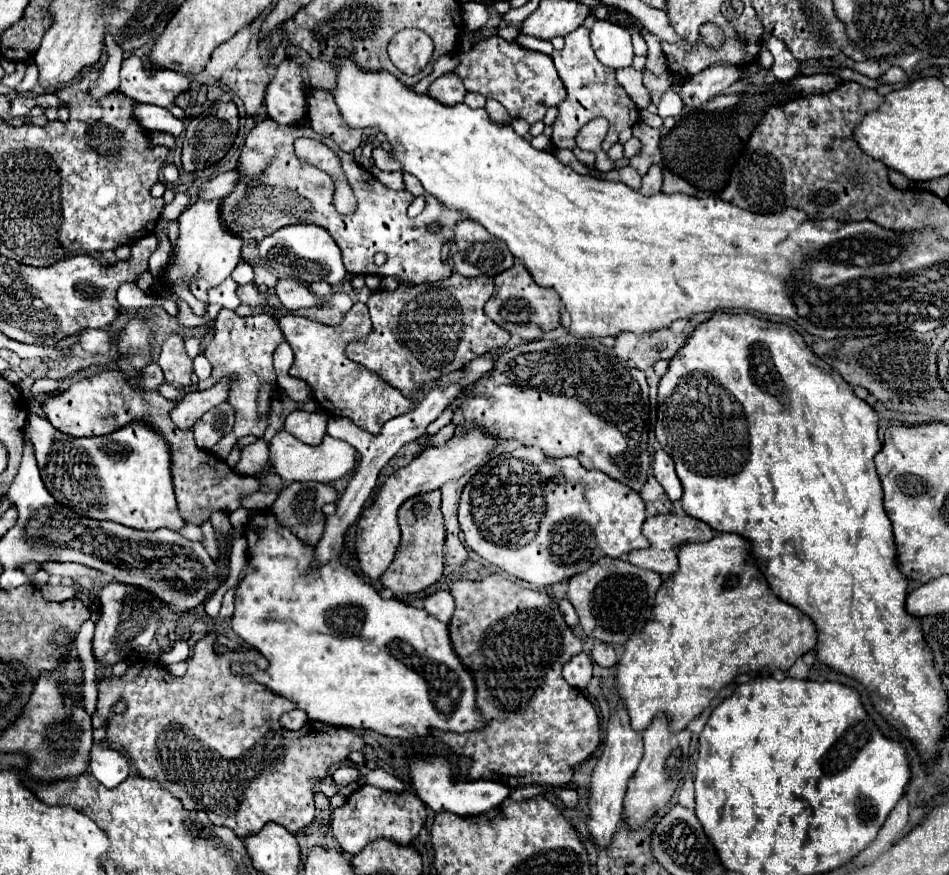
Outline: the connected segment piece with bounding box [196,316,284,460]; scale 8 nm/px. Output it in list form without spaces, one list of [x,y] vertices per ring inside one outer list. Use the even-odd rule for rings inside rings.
[[[220,316],[216,318],[214,336],[212,336],[210,344],[206,346],[206,350],[202,352],[212,364],[212,376],[196,384],[197,391],[204,391],[212,388],[222,378],[228,378],[228,382],[230,382],[226,402],[236,412],[236,424],[234,424],[232,432],[228,436],[224,436],[210,450],[216,458],[224,460],[230,454],[232,446],[242,436],[248,436],[248,434],[254,434],[256,438],[264,436],[264,432],[268,428],[268,414],[258,412],[258,394],[264,384],[272,384],[278,378],[276,370],[272,366],[272,354],[282,340],[284,338],[282,338],[282,330],[278,328],[278,324],[264,324],[264,330],[252,330],[248,324],[236,326],[236,320],[220,320]]]

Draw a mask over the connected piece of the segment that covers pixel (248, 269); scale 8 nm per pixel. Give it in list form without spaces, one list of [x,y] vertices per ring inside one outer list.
[[[240,262],[234,272],[232,272],[232,280],[238,282],[238,284],[244,284],[244,282],[254,282],[254,268],[246,262]]]

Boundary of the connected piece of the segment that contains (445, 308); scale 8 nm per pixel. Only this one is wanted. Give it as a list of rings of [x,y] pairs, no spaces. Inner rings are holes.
[[[456,272],[440,284],[400,284],[394,292],[380,290],[368,300],[374,330],[366,338],[348,344],[348,356],[408,394],[422,382],[440,378],[508,344],[510,334],[484,314],[484,304],[492,292],[494,282],[490,276],[466,278]],[[438,288],[448,290],[450,296],[438,296]]]

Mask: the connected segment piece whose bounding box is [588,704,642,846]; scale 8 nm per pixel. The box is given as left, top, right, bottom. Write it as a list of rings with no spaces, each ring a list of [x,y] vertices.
[[[618,704],[614,714],[610,716],[608,730],[606,730],[606,746],[602,750],[602,756],[592,772],[592,784],[590,784],[590,822],[588,830],[598,846],[606,846],[612,838],[612,832],[616,830],[616,824],[622,818],[622,800],[626,794],[628,778],[636,772],[638,760],[642,758],[642,732],[632,730],[628,712],[624,712],[624,704]]]

